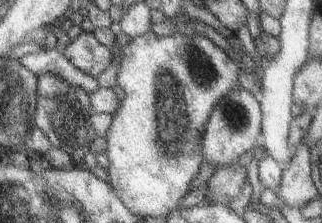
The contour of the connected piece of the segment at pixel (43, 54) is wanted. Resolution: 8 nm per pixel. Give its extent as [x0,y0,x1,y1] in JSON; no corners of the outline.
[17,47,99,95]

